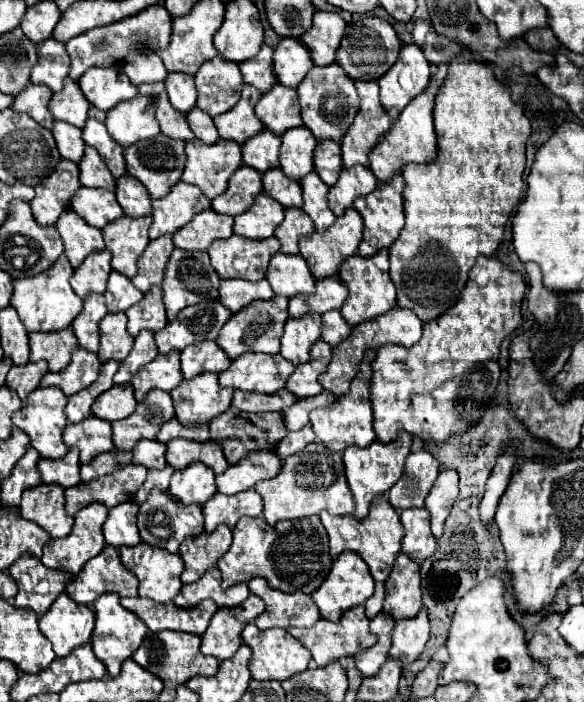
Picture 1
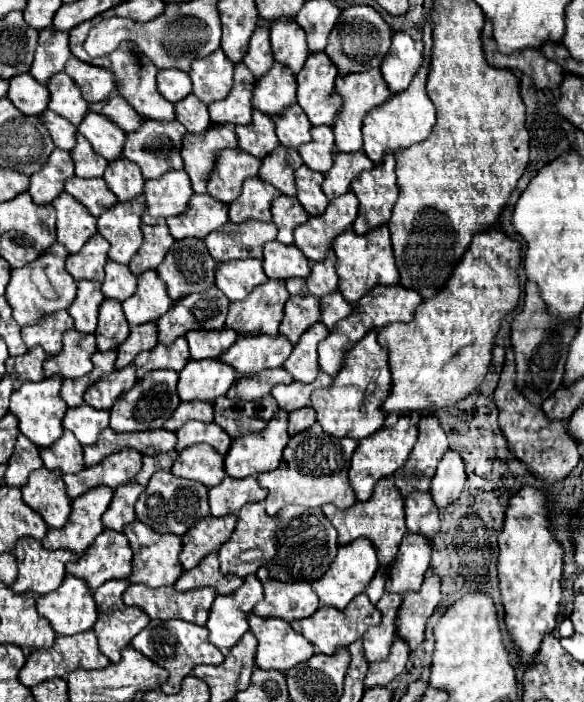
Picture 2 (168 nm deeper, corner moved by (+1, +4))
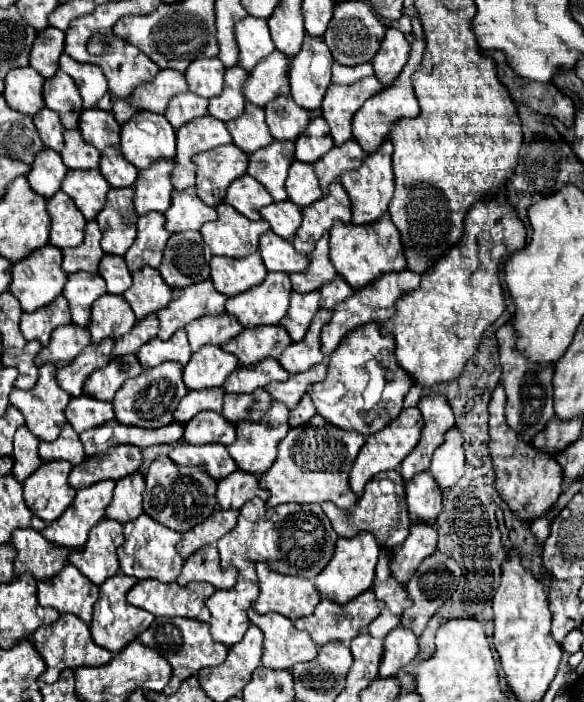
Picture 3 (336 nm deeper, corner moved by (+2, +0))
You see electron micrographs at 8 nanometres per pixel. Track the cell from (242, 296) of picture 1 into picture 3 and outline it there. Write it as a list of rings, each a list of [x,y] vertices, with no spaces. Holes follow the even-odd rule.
[[[254,252],[254,256],[244,256],[242,260],[226,260],[226,256],[214,256],[210,268],[214,288],[228,298],[262,284],[268,274],[258,252]]]

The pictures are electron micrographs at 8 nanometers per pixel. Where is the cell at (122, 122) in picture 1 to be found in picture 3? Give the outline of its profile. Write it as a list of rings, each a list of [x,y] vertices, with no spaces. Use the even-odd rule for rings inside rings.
[[[160,70],[154,82],[146,82],[136,88],[134,96],[128,100],[116,100],[112,114],[118,120],[118,124],[128,122],[130,116],[134,116],[138,110],[150,110],[156,114],[164,114],[168,108],[168,102],[172,96],[188,92],[188,84],[184,74],[174,70]]]

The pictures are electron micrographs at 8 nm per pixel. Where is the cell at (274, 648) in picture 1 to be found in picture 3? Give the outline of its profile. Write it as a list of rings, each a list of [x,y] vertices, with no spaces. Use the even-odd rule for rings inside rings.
[[[250,608],[250,620],[264,634],[262,664],[268,668],[290,670],[298,662],[314,660],[318,646],[310,640],[308,632],[296,630],[296,626],[282,614],[258,614]]]

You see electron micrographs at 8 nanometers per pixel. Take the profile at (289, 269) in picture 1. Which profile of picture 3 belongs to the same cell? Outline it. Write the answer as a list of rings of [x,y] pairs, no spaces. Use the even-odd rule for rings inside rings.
[[[266,232],[260,240],[260,254],[268,272],[304,272],[308,268],[308,258],[298,254],[290,240],[282,240],[274,232]]]

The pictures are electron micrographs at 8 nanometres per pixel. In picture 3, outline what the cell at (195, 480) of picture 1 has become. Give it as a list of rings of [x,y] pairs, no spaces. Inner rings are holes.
[[[176,444],[168,452],[170,460],[178,466],[202,466],[206,468],[208,476],[214,480],[222,480],[228,474],[232,474],[238,466],[226,452],[226,446],[222,444],[210,444],[210,446],[192,446],[192,444]]]

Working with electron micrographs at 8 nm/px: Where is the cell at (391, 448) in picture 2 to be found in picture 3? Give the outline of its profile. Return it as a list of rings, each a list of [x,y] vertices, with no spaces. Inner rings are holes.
[[[404,408],[398,416],[398,420],[390,422],[382,432],[376,432],[374,436],[366,438],[366,444],[360,448],[360,454],[352,466],[350,472],[350,488],[356,496],[362,496],[362,490],[368,480],[372,480],[376,474],[386,470],[398,470],[400,462],[414,450],[414,446],[420,440],[420,428],[422,428],[422,414],[418,408]]]

